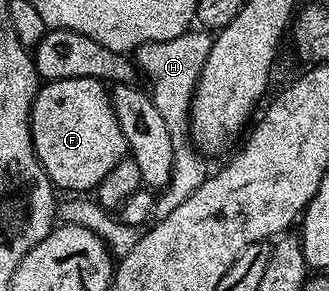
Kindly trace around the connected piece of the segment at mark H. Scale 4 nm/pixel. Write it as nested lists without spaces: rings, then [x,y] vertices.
[[[192,29],[181,37],[173,37],[169,41],[157,41],[141,45],[134,52],[133,59],[138,70],[147,78],[146,86],[153,105],[161,113],[169,136],[172,138],[173,172],[163,192],[156,198],[150,220],[159,222],[169,217],[175,209],[187,201],[204,184],[209,174],[206,158],[191,142],[191,98],[195,92],[197,81],[201,77],[201,69],[205,69],[205,59],[209,57],[212,36],[202,29]]]

